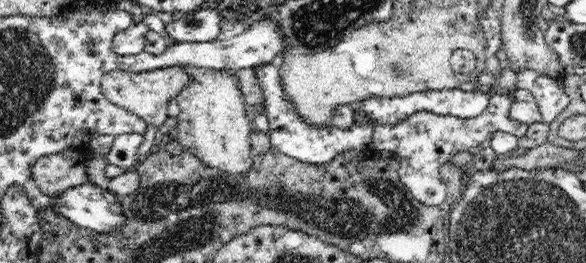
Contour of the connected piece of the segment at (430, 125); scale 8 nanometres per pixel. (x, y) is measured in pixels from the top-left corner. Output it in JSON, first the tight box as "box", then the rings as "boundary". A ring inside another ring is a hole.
{"box":[370,92,528,208],"boundary":[[[491,92],[487,108],[470,119],[417,111],[396,125],[376,125],[370,148],[396,154],[400,160],[400,180],[412,196],[424,206],[442,208],[447,197],[447,188],[441,179],[440,168],[450,163],[456,153],[468,151],[470,147],[486,145],[491,134],[498,130],[518,137],[527,132],[528,125],[508,117],[511,100],[511,94]]]}

